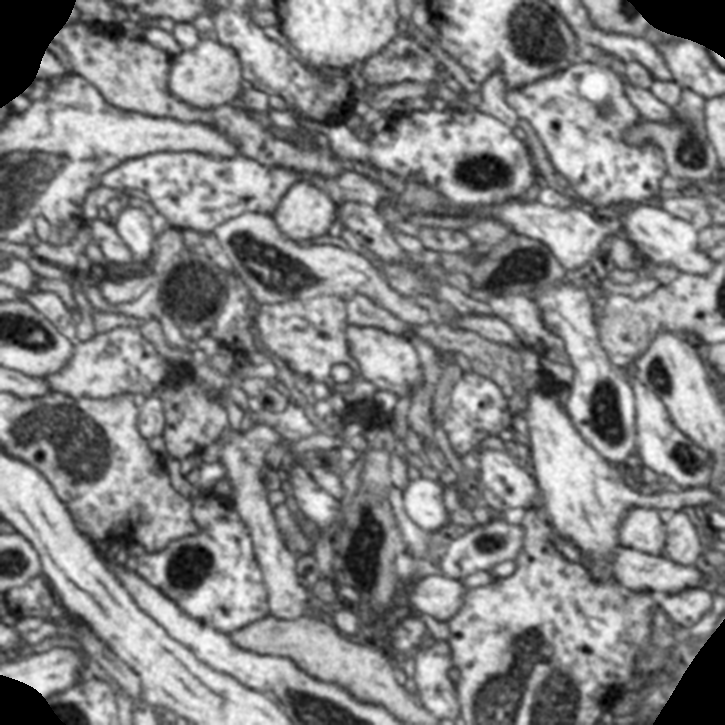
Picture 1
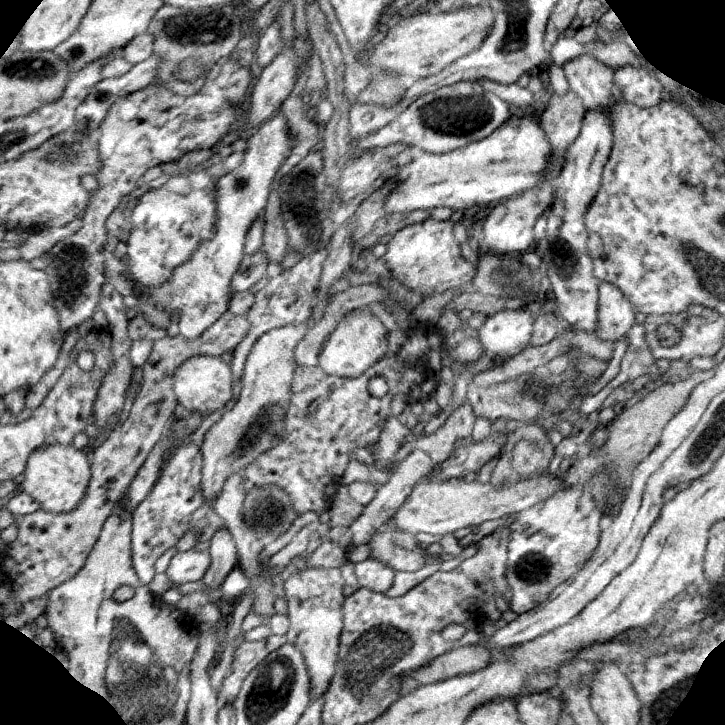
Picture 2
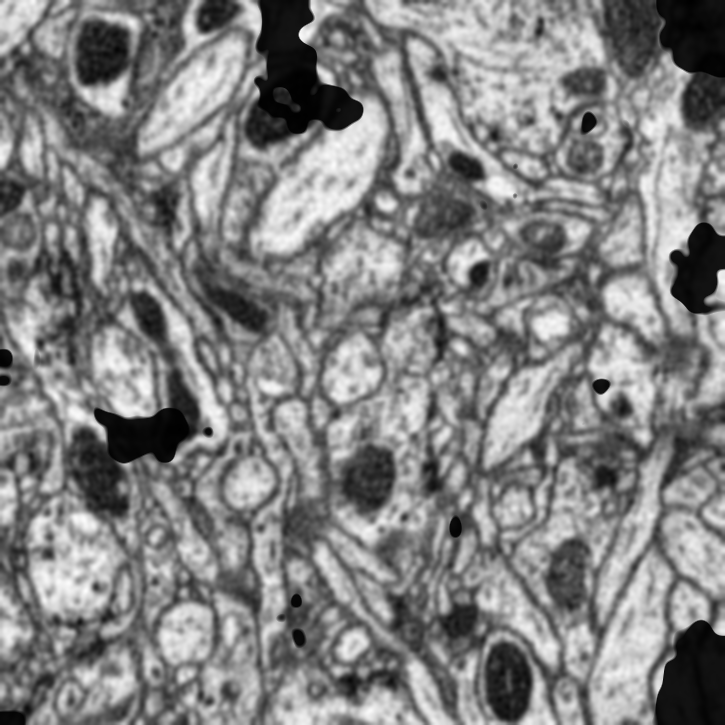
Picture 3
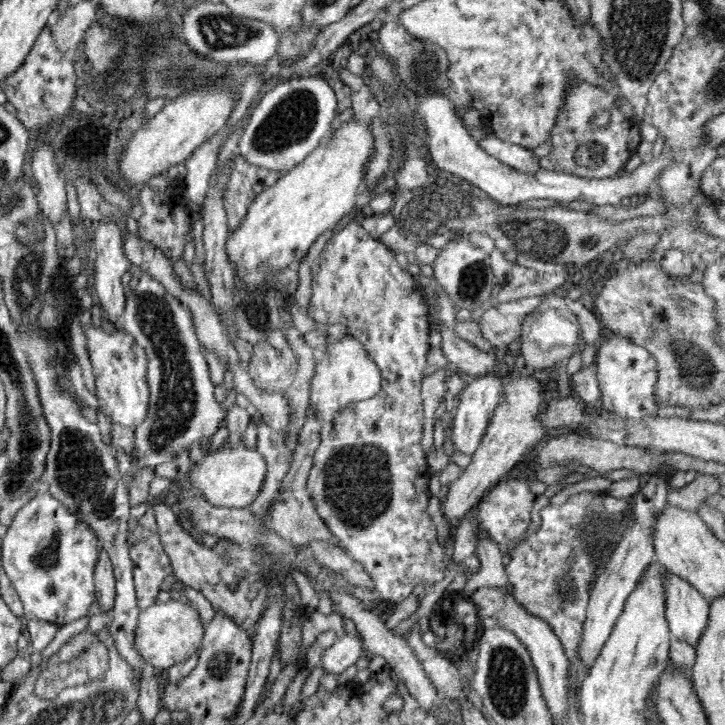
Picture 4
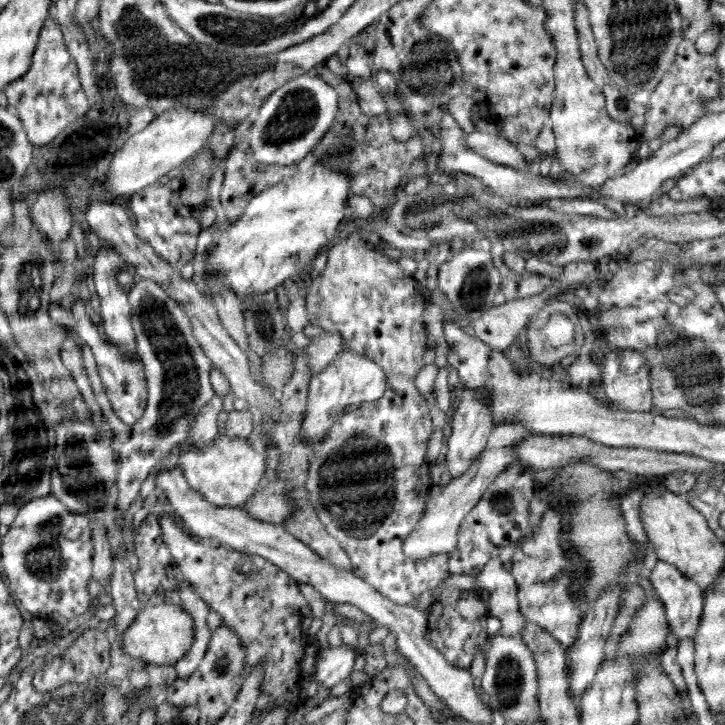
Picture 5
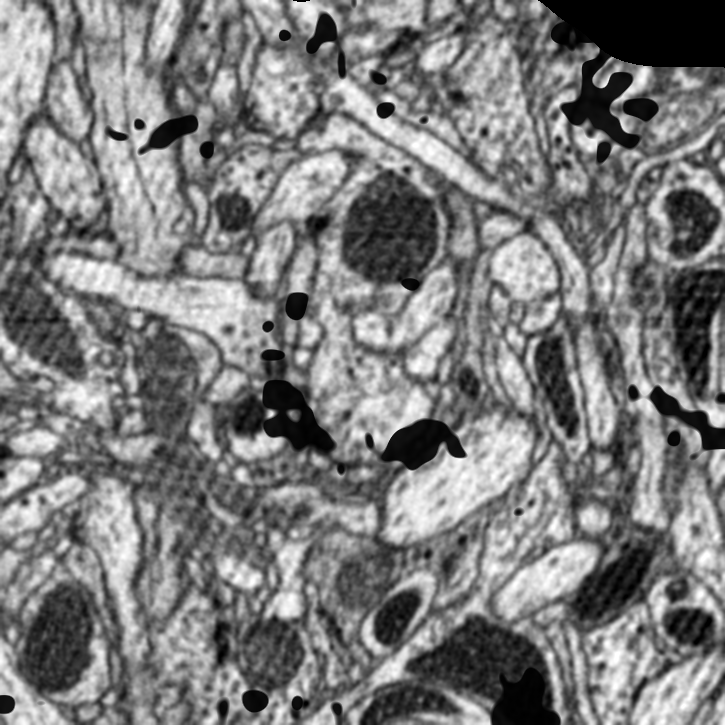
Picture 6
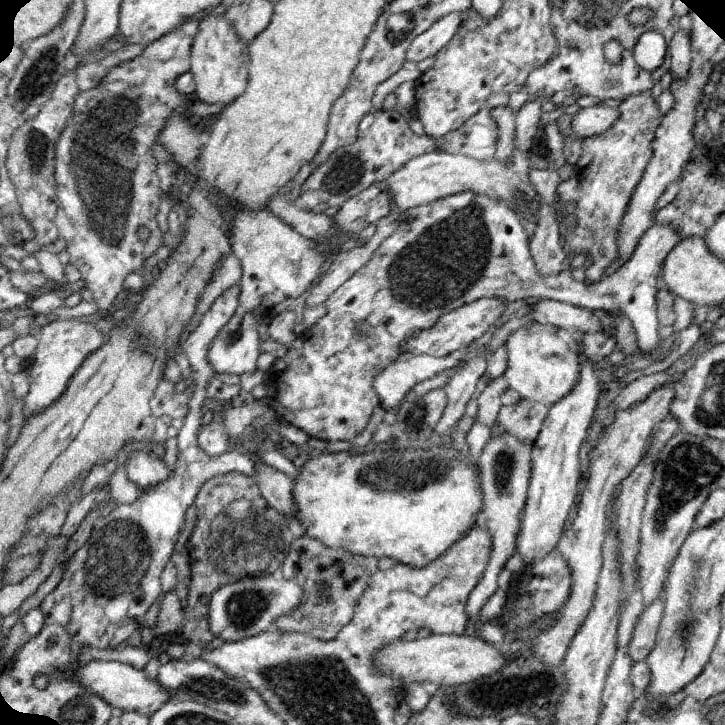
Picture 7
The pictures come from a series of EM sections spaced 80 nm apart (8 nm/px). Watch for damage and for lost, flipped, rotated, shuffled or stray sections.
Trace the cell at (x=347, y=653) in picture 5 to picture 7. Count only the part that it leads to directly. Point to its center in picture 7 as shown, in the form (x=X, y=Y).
(x=590, y=121)

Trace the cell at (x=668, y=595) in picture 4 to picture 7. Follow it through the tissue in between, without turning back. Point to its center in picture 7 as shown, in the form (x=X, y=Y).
(x=250, y=10)

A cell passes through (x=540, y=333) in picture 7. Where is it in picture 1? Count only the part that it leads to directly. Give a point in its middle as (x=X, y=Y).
(x=304, y=212)

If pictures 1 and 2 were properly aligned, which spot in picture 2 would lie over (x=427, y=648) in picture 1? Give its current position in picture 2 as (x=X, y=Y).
(x=655, y=339)

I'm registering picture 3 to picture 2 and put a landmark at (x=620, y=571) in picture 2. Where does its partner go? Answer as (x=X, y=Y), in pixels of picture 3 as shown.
(x=692, y=361)

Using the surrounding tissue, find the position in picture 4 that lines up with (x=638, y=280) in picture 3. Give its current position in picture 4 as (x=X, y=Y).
(x=647, y=285)

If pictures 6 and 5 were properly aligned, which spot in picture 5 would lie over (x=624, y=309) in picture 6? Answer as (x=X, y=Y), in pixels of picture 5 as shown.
(x=104, y=448)

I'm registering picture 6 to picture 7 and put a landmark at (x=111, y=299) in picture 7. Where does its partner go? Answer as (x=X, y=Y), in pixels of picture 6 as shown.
(x=115, y=426)

